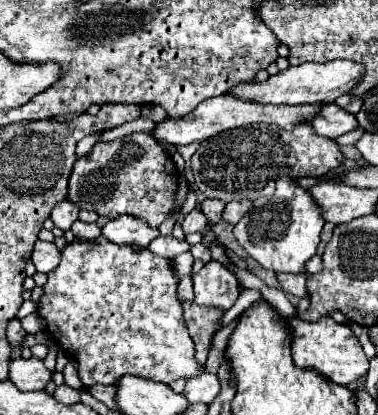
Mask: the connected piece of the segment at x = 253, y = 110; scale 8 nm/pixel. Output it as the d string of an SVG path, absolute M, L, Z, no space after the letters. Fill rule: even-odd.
M224 94L224 96L216 96L210 98L206 102L202 102L194 112L190 112L186 118L180 120L172 120L166 118L162 124L158 124L154 128L154 136L160 140L166 140L174 146L182 146L182 144L192 144L192 142L202 142L204 138L212 138L224 130L230 128L240 128L240 126L250 126L250 124L276 124L284 130L292 130L292 126L310 122L318 112L320 112L320 104L308 104L308 106L278 106L278 104L260 104L260 102L252 102L252 100L242 100L236 98L234 94Z

